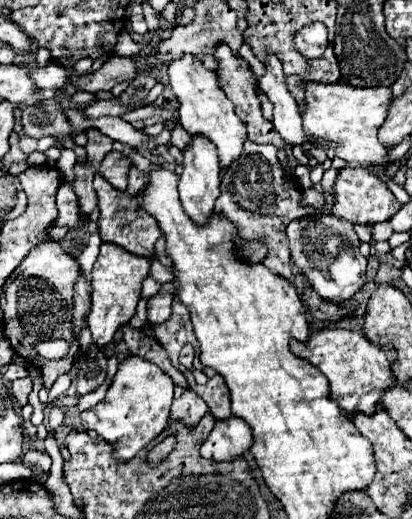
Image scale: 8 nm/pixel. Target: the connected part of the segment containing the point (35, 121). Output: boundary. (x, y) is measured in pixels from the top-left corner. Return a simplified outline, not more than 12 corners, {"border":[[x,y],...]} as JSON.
{"border":[[42,101],[22,111],[28,137],[54,137],[86,161],[70,135],[60,103]]}

